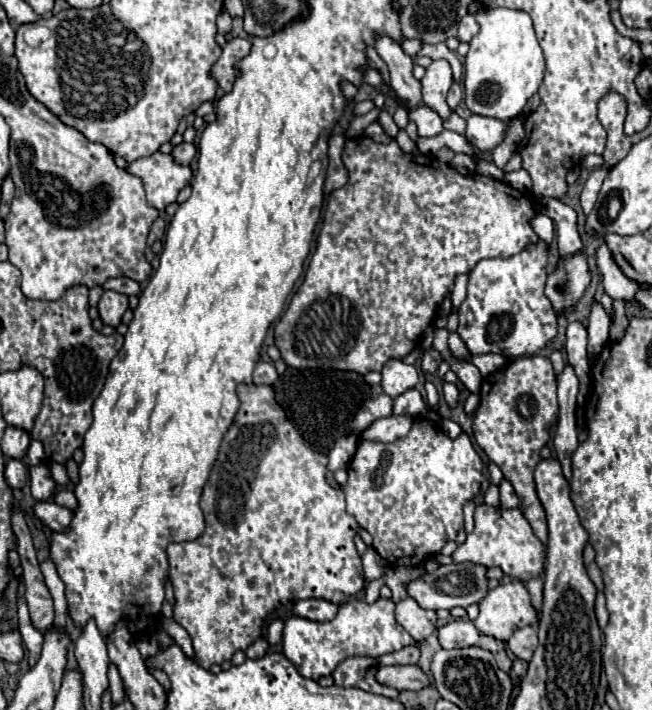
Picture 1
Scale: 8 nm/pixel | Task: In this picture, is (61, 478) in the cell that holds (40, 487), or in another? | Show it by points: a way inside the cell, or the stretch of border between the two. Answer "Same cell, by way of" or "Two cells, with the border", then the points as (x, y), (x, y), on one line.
Two cells, with the border (47, 462), (49, 470), (51, 471), (51, 476), (53, 477), (53, 480), (56, 482), (57, 486)

